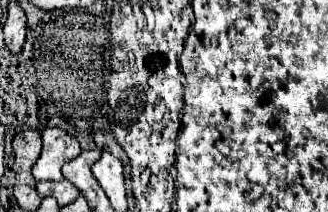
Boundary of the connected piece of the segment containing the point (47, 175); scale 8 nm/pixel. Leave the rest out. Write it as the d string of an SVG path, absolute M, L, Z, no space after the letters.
M44 129L42 131L42 155L36 161L32 175L38 181L62 181L62 165L76 159L82 153L76 137L62 129Z

